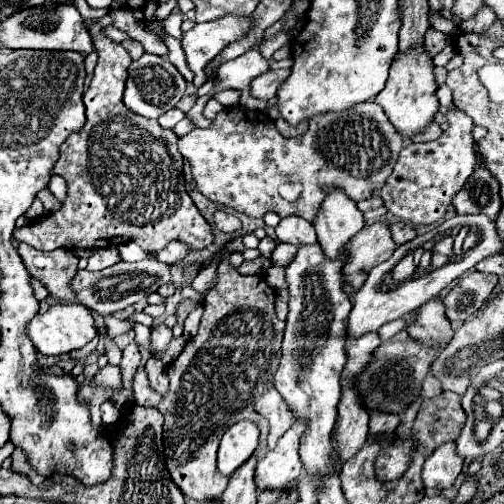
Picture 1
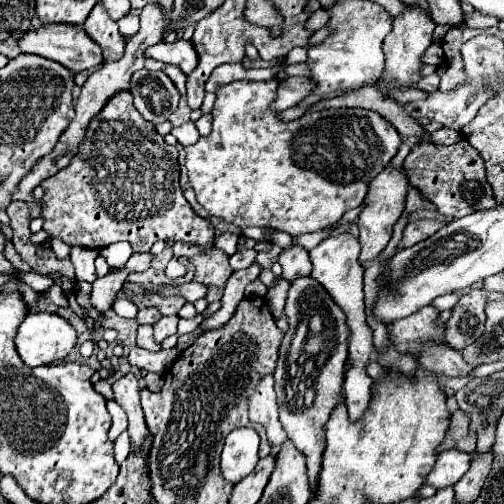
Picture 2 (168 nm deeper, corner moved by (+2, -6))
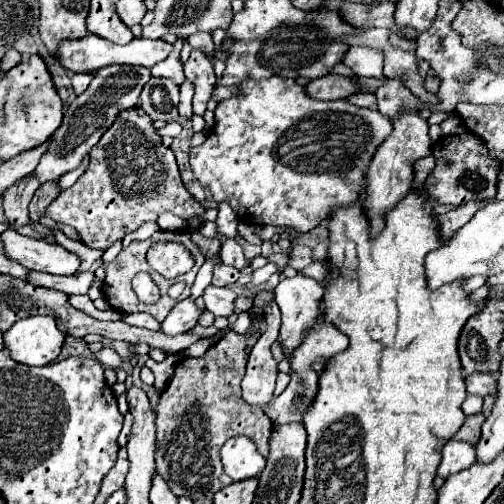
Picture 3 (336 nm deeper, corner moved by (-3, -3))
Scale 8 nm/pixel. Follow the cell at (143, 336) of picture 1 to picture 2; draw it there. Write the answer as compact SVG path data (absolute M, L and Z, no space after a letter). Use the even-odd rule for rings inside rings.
M177 347L169 349L169 351L159 351L159 353L151 353L145 349L131 349L129 351L129 363L131 367L143 369L143 371L155 371L155 373L165 373L165 369L175 361L177 357Z

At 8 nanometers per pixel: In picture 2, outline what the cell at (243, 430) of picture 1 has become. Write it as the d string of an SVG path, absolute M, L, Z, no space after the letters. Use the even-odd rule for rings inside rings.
M241 427L227 435L221 453L221 471L229 483L239 483L259 461L259 435L255 429Z

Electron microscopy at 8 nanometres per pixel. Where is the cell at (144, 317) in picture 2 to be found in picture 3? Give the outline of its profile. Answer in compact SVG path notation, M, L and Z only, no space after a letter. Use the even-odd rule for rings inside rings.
M124 312L124 314L120 314L120 320L126 324L132 324L132 326L142 326L148 330L160 330L160 322L152 314L146 314L146 312L132 312L132 314Z

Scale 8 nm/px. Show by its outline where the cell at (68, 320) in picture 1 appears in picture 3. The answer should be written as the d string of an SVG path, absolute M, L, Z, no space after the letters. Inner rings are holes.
M28 316L4 332L4 346L10 350L12 360L28 366L54 362L64 340L66 336L52 316Z

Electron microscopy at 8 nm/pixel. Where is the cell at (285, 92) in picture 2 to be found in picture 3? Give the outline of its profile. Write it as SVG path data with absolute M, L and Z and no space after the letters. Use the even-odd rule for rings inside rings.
M326 74L322 78L310 80L304 86L304 90L314 100L338 100L338 98L346 98L348 94L358 92L356 84L350 78L336 76L336 74Z

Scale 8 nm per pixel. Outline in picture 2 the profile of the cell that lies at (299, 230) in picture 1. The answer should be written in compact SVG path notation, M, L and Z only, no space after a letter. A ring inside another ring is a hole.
M291 245L289 249L283 249L279 255L279 263L283 267L281 277L289 283L293 283L299 277L311 275L311 261L307 261L307 249L299 245Z

